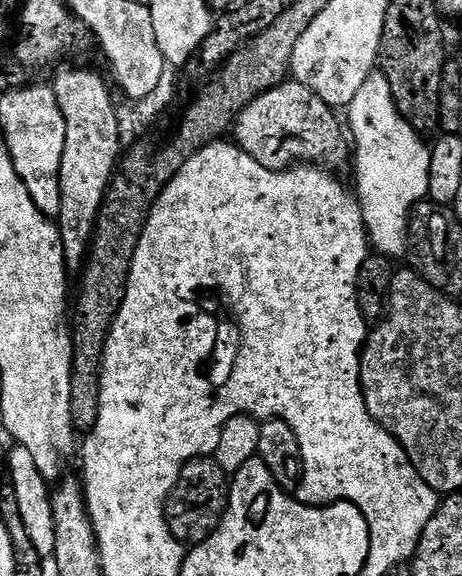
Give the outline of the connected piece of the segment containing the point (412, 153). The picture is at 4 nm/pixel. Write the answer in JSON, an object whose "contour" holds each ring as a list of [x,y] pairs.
{"contour":[[[373,72],[368,76],[364,82],[364,86],[360,88],[360,92],[356,93],[356,98],[352,100],[348,107],[349,125],[348,134],[354,137],[354,162],[358,167],[354,170],[354,178],[358,181],[358,190],[356,189],[356,197],[360,208],[362,209],[362,219],[366,225],[366,232],[368,235],[368,242],[371,247],[374,246],[379,255],[385,256],[391,260],[398,260],[398,257],[407,253],[406,249],[406,228],[410,224],[410,211],[423,201],[428,195],[428,168],[430,167],[430,146],[427,143],[422,143],[423,135],[417,130],[413,130],[408,124],[408,120],[404,120],[400,116],[400,112],[396,108],[394,103],[394,97],[392,96],[392,88],[388,84],[388,80],[381,74],[381,72]]]}

